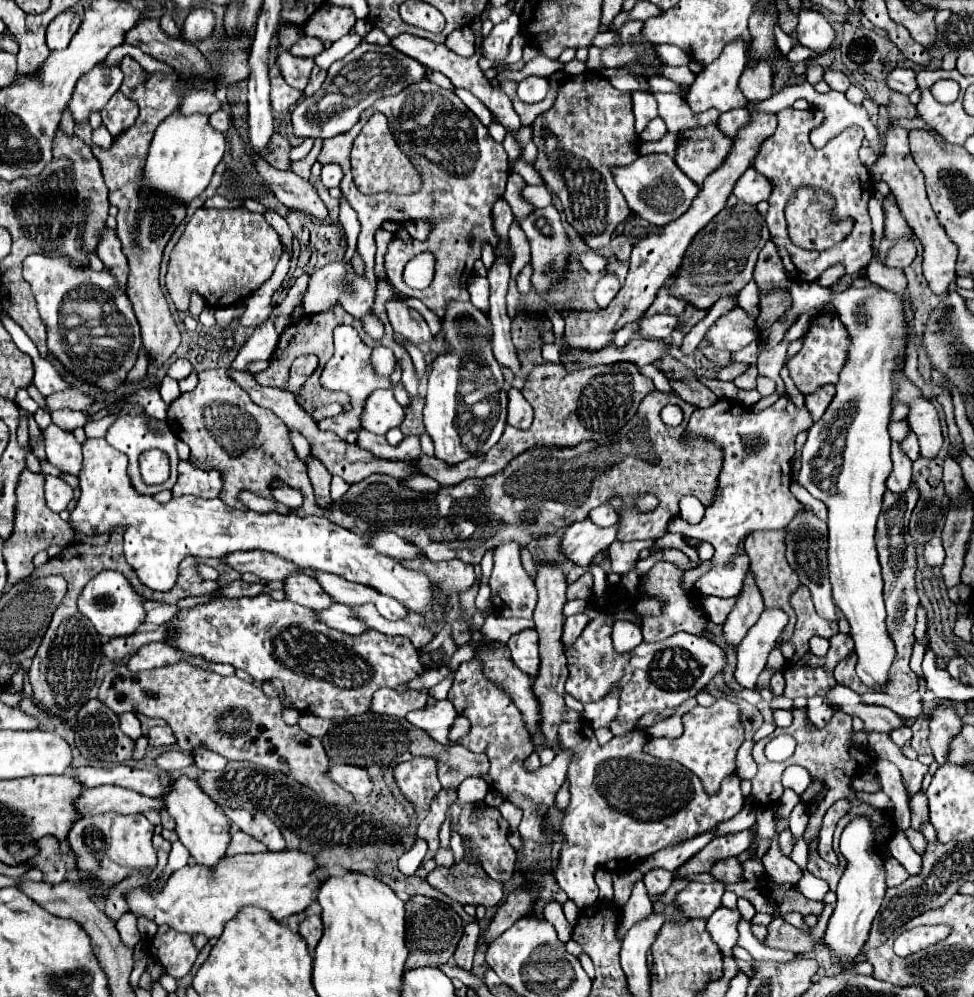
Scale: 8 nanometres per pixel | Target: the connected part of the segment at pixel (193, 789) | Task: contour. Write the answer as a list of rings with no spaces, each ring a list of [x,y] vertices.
[[[181,776],[173,782],[173,790],[169,792],[169,796],[165,798],[167,804],[167,812],[175,818],[177,822],[177,836],[181,840],[181,844],[189,850],[189,854],[207,868],[215,868],[221,858],[225,858],[225,850],[231,842],[231,834],[229,834],[229,818],[223,814],[223,810],[199,788],[199,784],[195,780],[189,780],[187,776]]]

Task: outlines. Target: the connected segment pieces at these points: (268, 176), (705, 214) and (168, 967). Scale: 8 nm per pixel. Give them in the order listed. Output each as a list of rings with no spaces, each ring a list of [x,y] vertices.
[[[259,158],[255,170],[261,174],[261,178],[267,182],[267,186],[275,192],[275,196],[281,204],[303,210],[305,214],[315,216],[317,220],[325,220],[328,217],[328,209],[317,196],[317,190],[307,180],[299,178],[293,172],[275,170],[263,158]]]
[[[747,108],[747,110],[749,110],[749,126],[743,126],[737,132],[737,138],[733,138],[733,146],[731,146],[725,162],[713,174],[709,174],[709,178],[705,178],[703,188],[697,194],[697,198],[693,200],[691,208],[681,218],[663,226],[657,234],[649,234],[635,244],[635,248],[631,252],[631,268],[629,268],[625,286],[619,290],[619,294],[613,298],[613,302],[603,310],[559,310],[559,314],[565,318],[565,340],[569,342],[571,348],[599,350],[601,346],[611,344],[611,340],[619,328],[623,328],[625,324],[629,324],[629,322],[637,320],[641,314],[645,314],[645,310],[651,306],[653,298],[657,296],[657,290],[665,284],[665,278],[669,278],[669,274],[673,274],[679,268],[681,258],[683,258],[689,242],[693,240],[693,236],[725,208],[725,202],[727,202],[737,178],[747,168],[753,166],[753,158],[757,156],[757,146],[761,146],[761,142],[765,142],[765,138],[771,138],[773,130],[777,128],[775,114],[753,110],[753,108]]]
[[[181,932],[155,934],[151,940],[147,940],[147,952],[159,960],[169,976],[177,980],[189,974],[199,954],[199,950],[191,942],[191,936]]]

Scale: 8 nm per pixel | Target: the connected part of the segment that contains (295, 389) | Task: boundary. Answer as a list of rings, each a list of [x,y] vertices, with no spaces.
[[[303,355],[301,358],[297,358],[297,360],[291,364],[289,382],[287,382],[287,386],[283,386],[281,390],[287,390],[287,392],[295,394],[295,398],[297,398],[297,394],[303,390],[305,380],[311,376],[313,370],[317,369],[317,364],[319,364],[319,362],[317,362],[315,355]]]

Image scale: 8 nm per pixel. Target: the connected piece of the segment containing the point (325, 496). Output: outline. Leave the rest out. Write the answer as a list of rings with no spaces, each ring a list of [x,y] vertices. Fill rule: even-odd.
[[[309,458],[307,464],[307,474],[309,474],[309,480],[315,488],[315,498],[317,498],[317,504],[323,506],[323,508],[329,508],[331,506],[331,496],[329,496],[329,482],[331,482],[331,474],[329,470],[325,468],[325,464],[319,460],[319,458]]]

